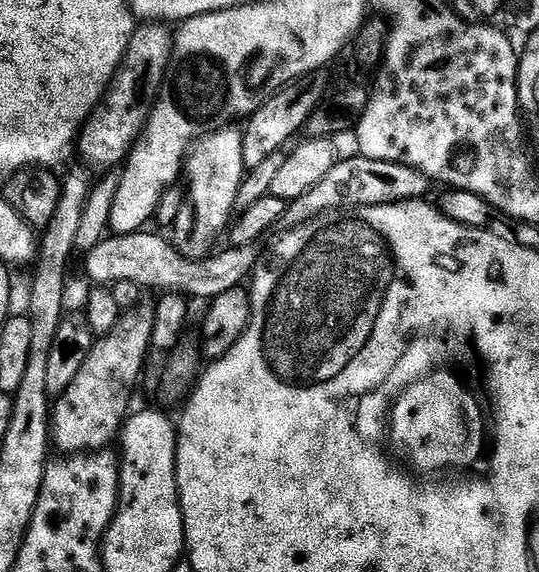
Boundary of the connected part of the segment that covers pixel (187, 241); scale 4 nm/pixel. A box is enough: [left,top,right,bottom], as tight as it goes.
[172,128,246,261]

